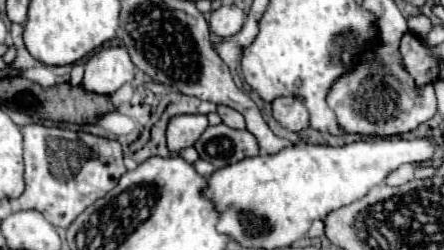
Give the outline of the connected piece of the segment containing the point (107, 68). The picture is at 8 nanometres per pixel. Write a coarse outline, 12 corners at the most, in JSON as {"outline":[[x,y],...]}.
{"outline":[[125,46],[85,62],[83,88],[113,94],[135,76]]}

